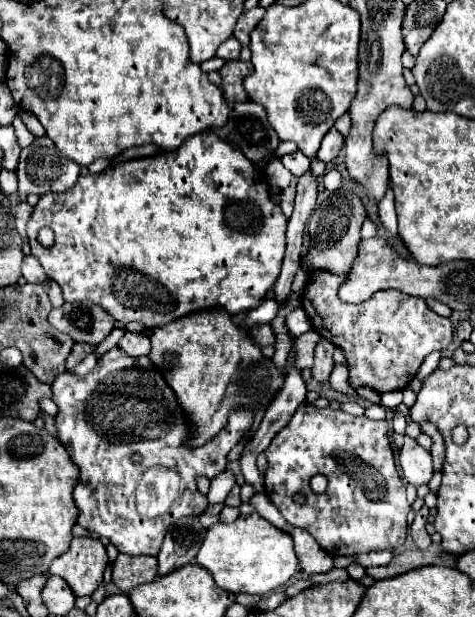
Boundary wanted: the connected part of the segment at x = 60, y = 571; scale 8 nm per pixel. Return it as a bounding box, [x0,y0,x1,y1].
[49,537,107,597]

